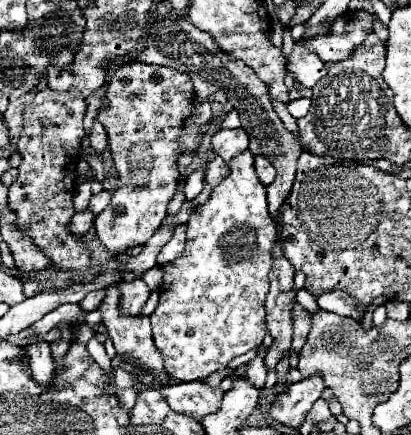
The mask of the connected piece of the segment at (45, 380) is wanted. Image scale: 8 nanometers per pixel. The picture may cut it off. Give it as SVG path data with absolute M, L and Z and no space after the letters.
M36 341L36 343L26 345L24 349L28 353L30 369L32 369L32 375L36 377L36 381L40 381L40 385L48 385L52 381L52 373L54 373L52 355L50 355L50 343Z

